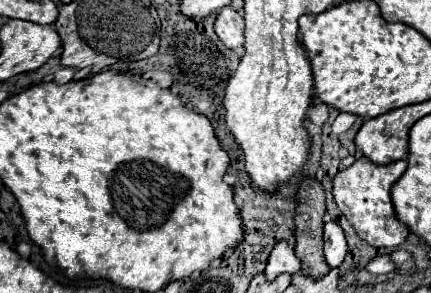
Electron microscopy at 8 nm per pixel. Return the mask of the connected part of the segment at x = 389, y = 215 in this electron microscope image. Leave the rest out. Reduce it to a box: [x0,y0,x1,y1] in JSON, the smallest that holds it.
[334,157,410,247]

